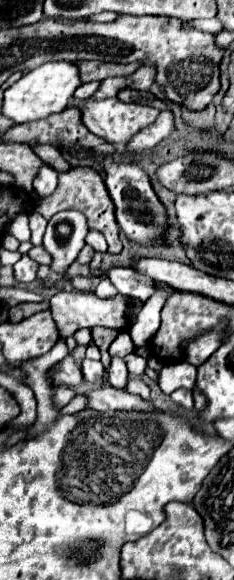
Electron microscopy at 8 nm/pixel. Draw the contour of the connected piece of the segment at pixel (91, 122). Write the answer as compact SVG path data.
M105 98L99 102L83 100L79 110L87 130L113 144L121 156L133 156L125 152L125 144L133 138L135 132L153 124L159 116L159 110L153 106L137 102L125 104L119 98Z

